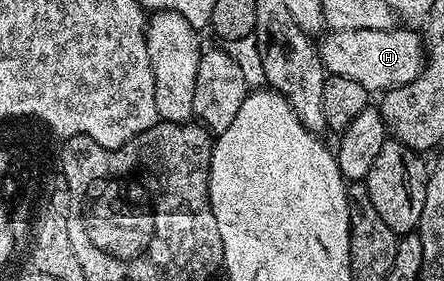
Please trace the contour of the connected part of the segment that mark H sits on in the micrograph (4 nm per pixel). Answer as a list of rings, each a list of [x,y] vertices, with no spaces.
[[[403,26],[392,30],[355,29],[328,31],[318,43],[321,63],[331,75],[346,76],[371,92],[384,92],[392,87],[401,87],[421,74],[426,60],[424,39],[411,28]]]

